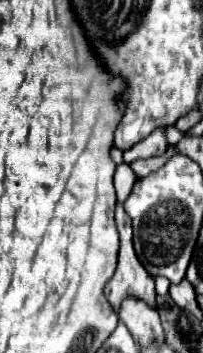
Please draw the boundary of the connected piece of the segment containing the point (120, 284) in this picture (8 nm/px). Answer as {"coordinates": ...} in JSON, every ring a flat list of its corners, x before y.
{"coordinates":[[118,205,116,213,116,227,120,231,120,253,118,253,118,267,110,283,106,285,106,297,110,305,118,311,120,301,124,297,138,297,156,307,156,293,154,293,154,279,142,263,138,261,134,247,132,247,132,227,130,217,124,213,124,205]]}

